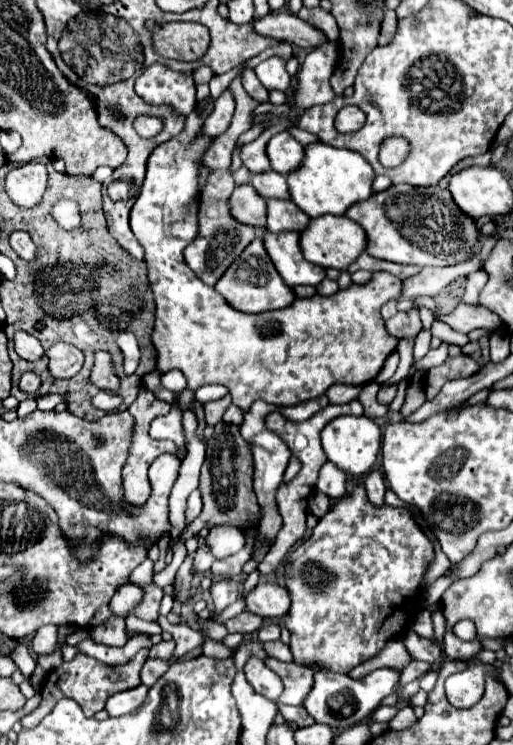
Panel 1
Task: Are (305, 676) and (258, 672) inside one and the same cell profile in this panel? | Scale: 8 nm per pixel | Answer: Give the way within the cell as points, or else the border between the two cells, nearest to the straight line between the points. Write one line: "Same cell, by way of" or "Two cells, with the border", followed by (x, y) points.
Two cells, with the border (266, 659), (266, 664), (268, 664), (268, 666), (281, 678), (281, 681), (284, 685), (283, 692), (281, 693), (281, 696), (278, 700), (278, 704)

